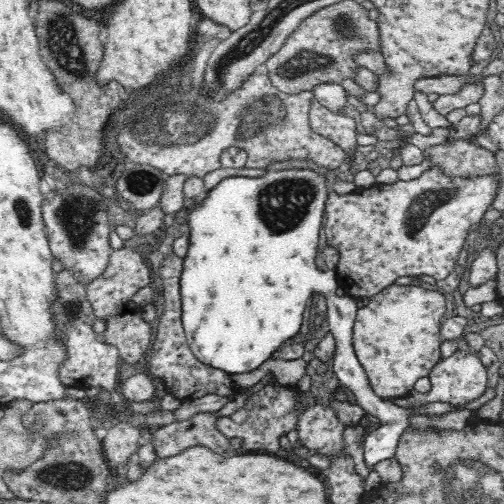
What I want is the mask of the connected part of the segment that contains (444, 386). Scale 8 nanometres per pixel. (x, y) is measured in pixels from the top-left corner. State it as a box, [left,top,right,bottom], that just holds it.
[393,349,487,406]

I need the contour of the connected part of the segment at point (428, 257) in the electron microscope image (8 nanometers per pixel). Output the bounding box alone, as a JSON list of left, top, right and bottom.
[324,166,500,301]

